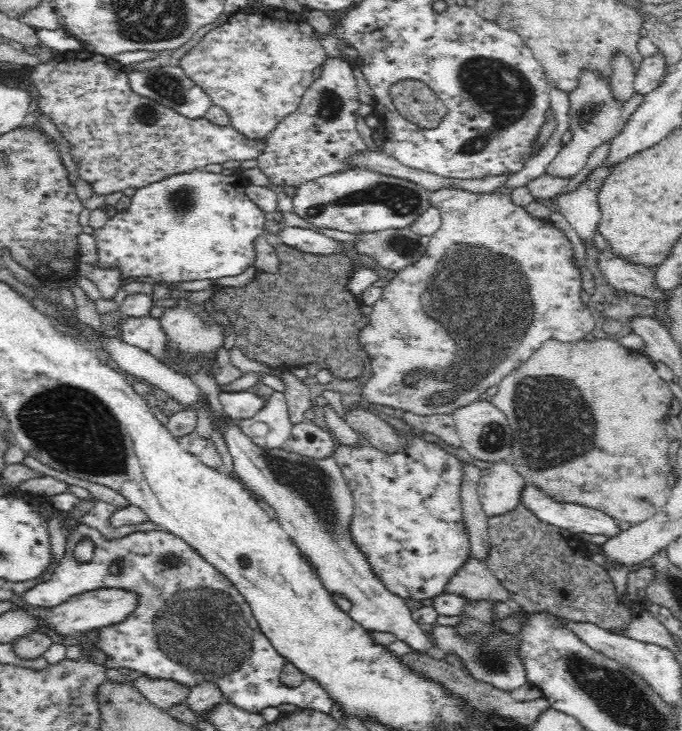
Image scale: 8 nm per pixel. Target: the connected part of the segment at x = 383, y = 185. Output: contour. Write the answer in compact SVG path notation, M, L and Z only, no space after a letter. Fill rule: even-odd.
M371 170L332 171L294 186L294 213L316 228L332 228L344 232L376 232L409 227L424 208L430 206L430 191L414 182Z

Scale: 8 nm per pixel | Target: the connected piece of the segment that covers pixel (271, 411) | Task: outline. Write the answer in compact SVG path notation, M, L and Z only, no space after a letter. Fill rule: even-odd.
M276 391L254 416L236 418L236 427L259 448L273 449L284 446L290 434L291 418L284 397Z

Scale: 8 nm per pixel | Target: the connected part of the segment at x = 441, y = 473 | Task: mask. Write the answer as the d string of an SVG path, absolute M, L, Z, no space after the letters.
M409 434L409 445L404 451L386 454L374 448L366 439L354 447L341 445L330 456L340 467L346 479L354 518L348 522L348 532L352 543L360 548L372 566L372 573L382 581L382 585L396 596L422 602L432 600L446 592L446 584L456 576L456 572L470 560L472 550L468 547L468 535L462 525L460 507L460 465L455 456L444 449L427 442L422 437Z

